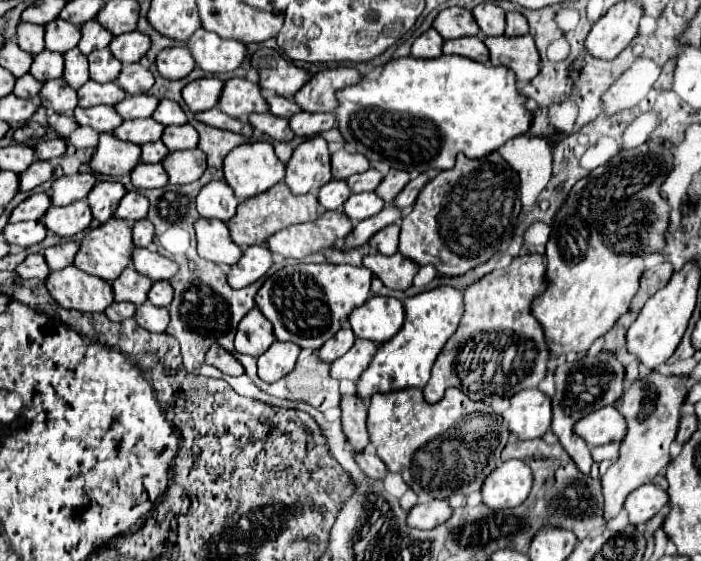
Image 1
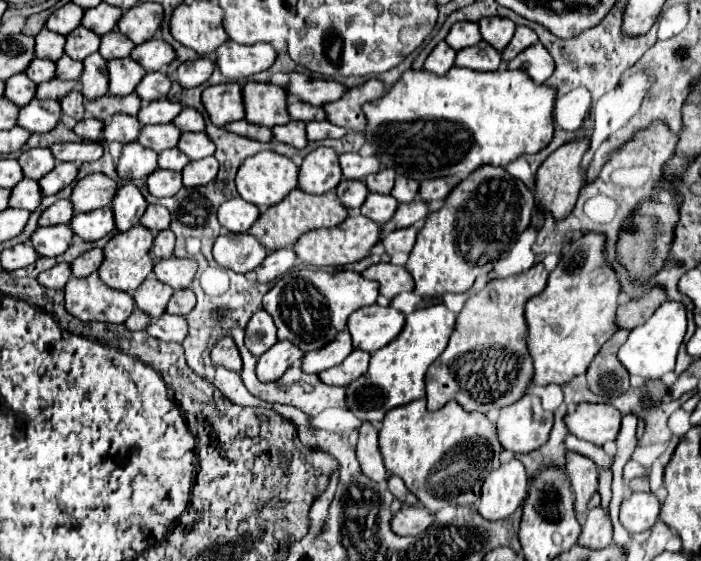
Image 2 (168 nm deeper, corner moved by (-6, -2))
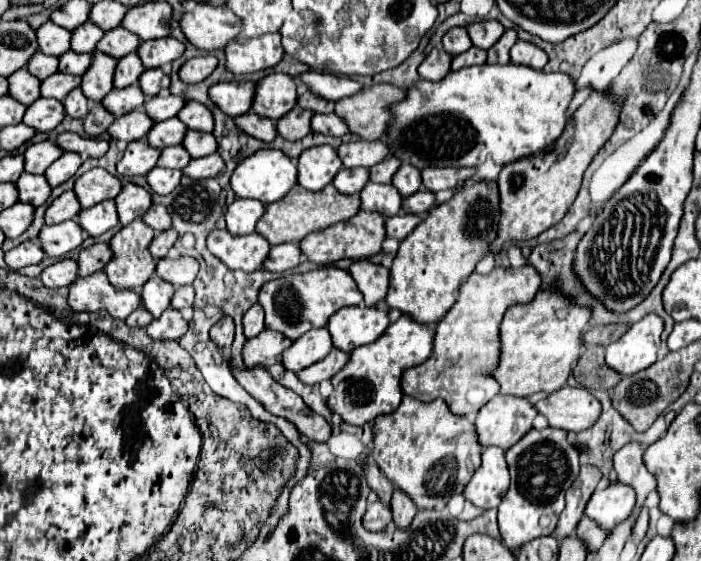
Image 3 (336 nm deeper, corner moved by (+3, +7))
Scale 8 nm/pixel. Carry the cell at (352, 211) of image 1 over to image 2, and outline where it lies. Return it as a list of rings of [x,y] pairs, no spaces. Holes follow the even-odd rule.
[[[368,194],[366,202],[362,204],[362,214],[378,224],[386,224],[396,212],[396,198],[384,194]]]

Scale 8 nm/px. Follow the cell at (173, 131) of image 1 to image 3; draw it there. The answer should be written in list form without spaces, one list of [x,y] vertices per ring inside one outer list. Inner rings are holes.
[[[187,129],[183,143],[181,143],[191,157],[205,157],[217,151],[217,141],[211,133],[203,133],[203,131],[195,131],[195,129]]]

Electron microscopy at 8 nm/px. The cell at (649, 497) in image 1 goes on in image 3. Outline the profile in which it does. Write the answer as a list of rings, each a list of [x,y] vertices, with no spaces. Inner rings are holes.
[[[615,483],[603,491],[597,489],[591,495],[585,515],[595,519],[601,527],[613,529],[619,523],[623,523],[627,517],[631,517],[631,513],[635,511],[635,501],[637,501],[635,489],[623,483]]]

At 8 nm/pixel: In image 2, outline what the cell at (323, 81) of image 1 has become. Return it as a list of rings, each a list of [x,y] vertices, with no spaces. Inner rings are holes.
[[[370,80],[360,88],[348,90],[342,100],[326,104],[324,110],[332,124],[350,128],[350,130],[356,130],[362,134],[366,128],[366,116],[362,112],[362,104],[378,100],[380,96],[384,96],[384,92],[386,92],[386,88],[380,80]]]

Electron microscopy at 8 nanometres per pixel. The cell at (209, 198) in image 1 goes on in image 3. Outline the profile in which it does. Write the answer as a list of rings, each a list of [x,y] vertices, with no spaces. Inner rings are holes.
[[[235,199],[227,211],[225,211],[225,221],[227,229],[233,235],[247,235],[255,231],[255,223],[263,215],[263,203],[255,199]]]

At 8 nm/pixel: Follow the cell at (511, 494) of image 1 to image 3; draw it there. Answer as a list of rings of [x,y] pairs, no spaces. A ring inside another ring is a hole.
[[[487,447],[483,451],[481,467],[475,471],[463,495],[475,507],[491,509],[499,507],[503,493],[507,489],[509,489],[509,469],[505,463],[505,451],[501,447]]]

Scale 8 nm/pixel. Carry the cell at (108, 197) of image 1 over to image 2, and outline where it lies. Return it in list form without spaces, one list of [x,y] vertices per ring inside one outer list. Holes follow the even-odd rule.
[[[132,182],[120,186],[112,200],[116,228],[120,232],[126,232],[136,226],[140,222],[140,214],[144,214],[144,208],[148,208],[148,202]]]

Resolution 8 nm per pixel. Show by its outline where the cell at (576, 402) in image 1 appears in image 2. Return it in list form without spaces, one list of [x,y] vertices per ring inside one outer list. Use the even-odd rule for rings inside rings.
[[[568,452],[566,454],[566,472],[570,476],[572,490],[576,494],[574,510],[576,510],[578,520],[582,520],[584,514],[588,512],[590,498],[598,492],[598,466],[586,456]]]

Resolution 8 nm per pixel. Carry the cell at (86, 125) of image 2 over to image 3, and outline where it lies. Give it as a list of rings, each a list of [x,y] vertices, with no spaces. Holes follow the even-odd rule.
[[[95,103],[95,105],[91,105],[91,109],[89,109],[87,117],[83,119],[85,133],[87,133],[87,135],[91,135],[91,137],[97,137],[97,135],[101,135],[101,133],[105,133],[105,131],[107,131],[107,127],[111,125],[111,121],[113,121],[113,119],[115,119],[115,117],[113,117],[113,115],[109,115],[105,107],[99,107],[99,105]]]

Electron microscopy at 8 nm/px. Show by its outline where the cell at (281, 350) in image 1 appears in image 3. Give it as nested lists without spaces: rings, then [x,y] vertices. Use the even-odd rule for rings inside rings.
[[[271,329],[261,331],[255,339],[249,339],[243,347],[243,361],[249,369],[263,365],[269,359],[277,359],[287,347],[291,347],[291,339]]]

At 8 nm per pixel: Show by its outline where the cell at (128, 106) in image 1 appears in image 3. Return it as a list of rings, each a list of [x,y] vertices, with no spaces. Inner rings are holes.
[[[155,95],[155,97],[147,97],[143,103],[145,113],[151,115],[153,121],[175,117],[183,105],[185,105],[185,99],[177,95]]]

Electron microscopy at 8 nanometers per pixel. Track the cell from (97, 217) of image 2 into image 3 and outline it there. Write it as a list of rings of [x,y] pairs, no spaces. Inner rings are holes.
[[[103,201],[103,203],[97,203],[95,207],[81,209],[77,215],[77,223],[91,237],[105,233],[107,229],[111,229],[119,223],[117,211],[115,211],[115,201]]]

